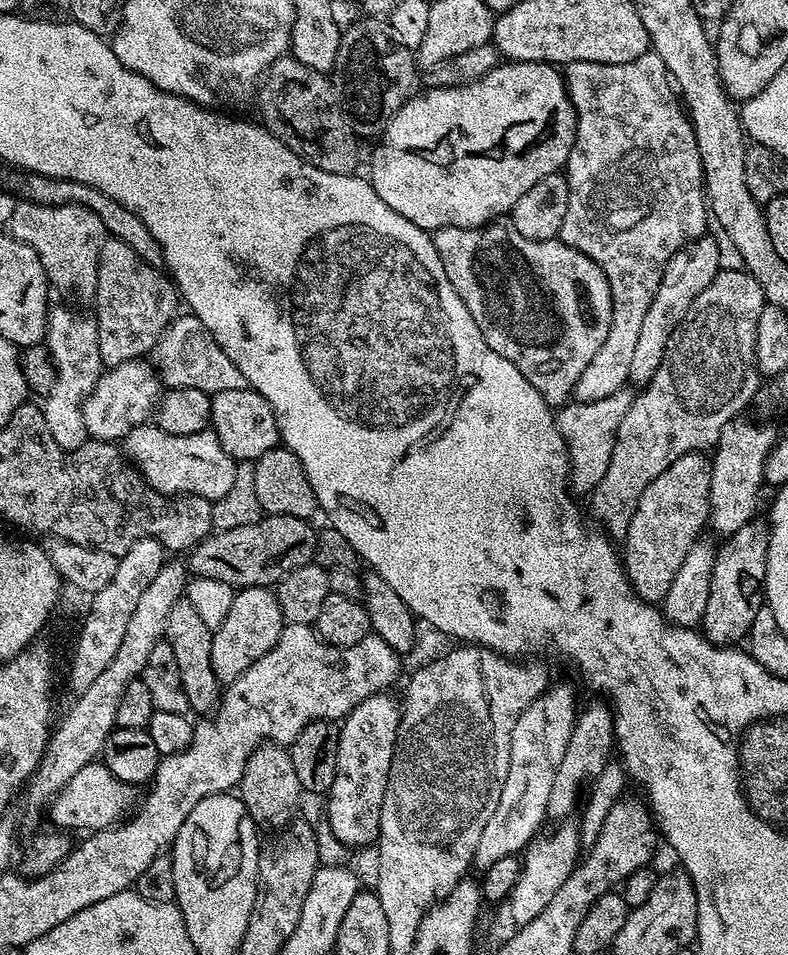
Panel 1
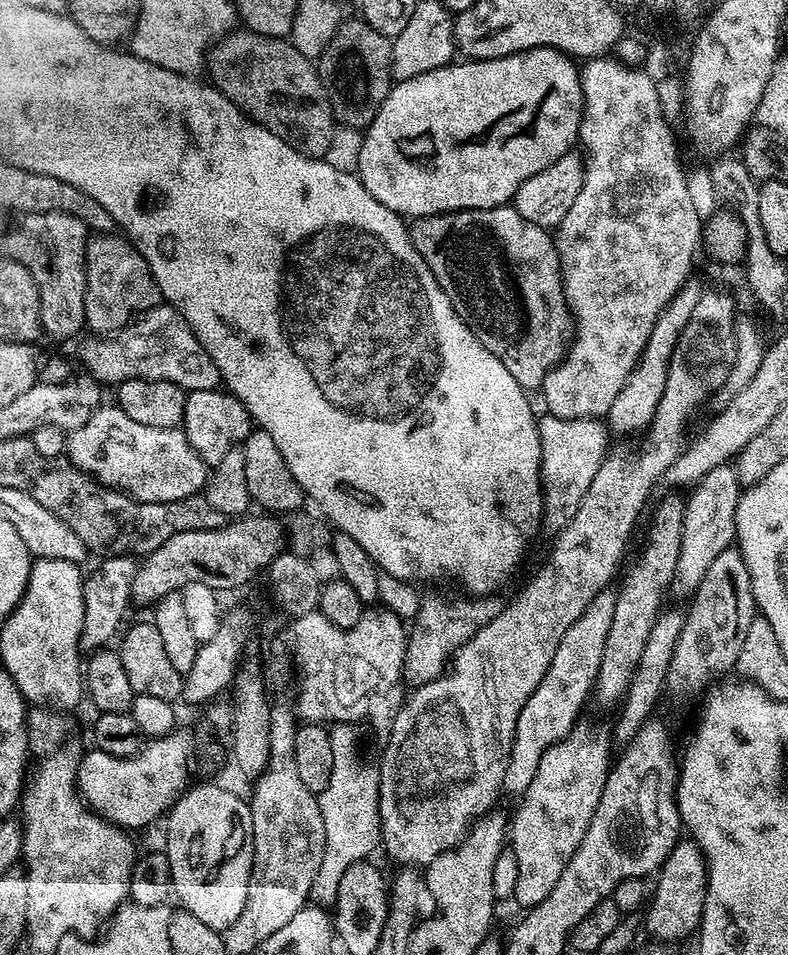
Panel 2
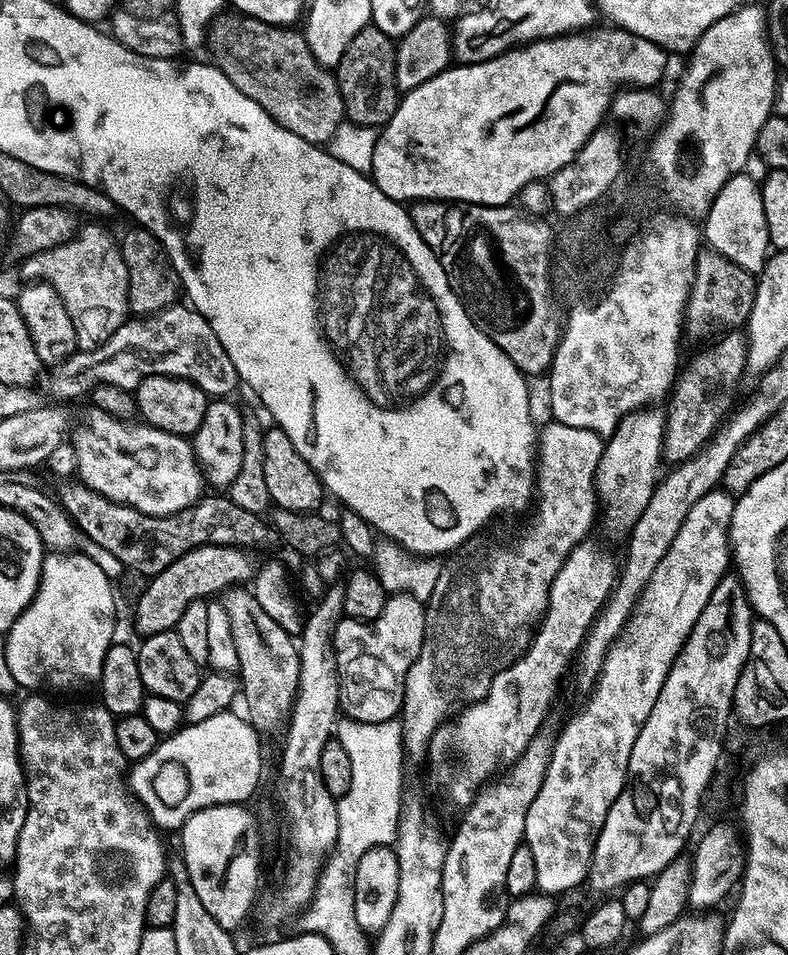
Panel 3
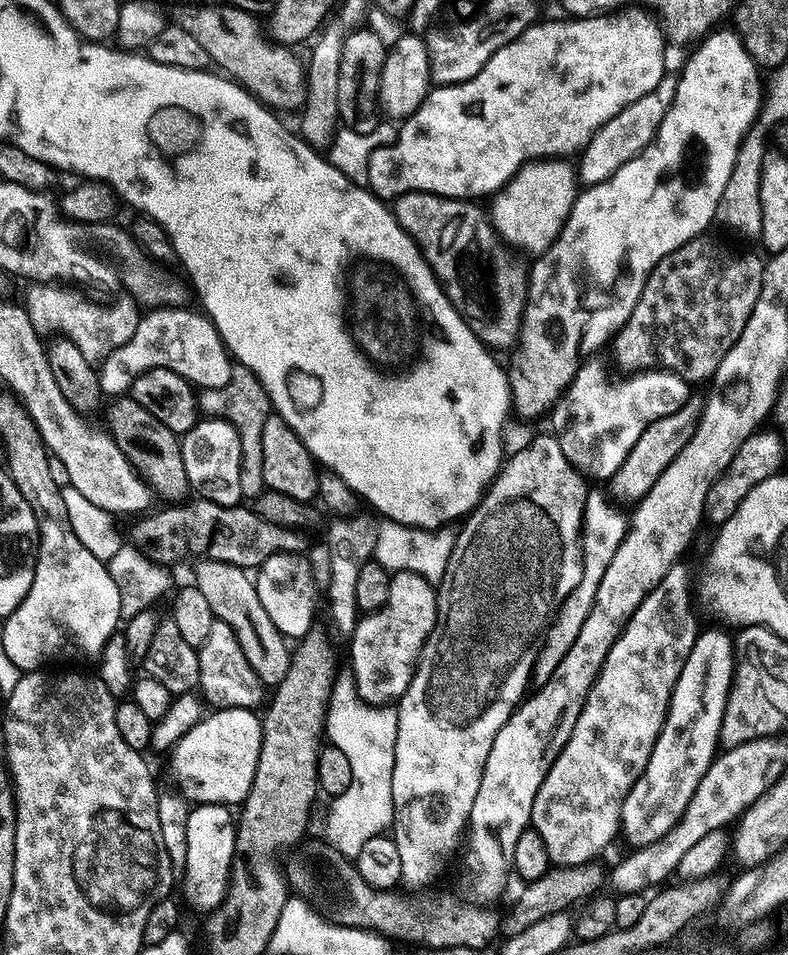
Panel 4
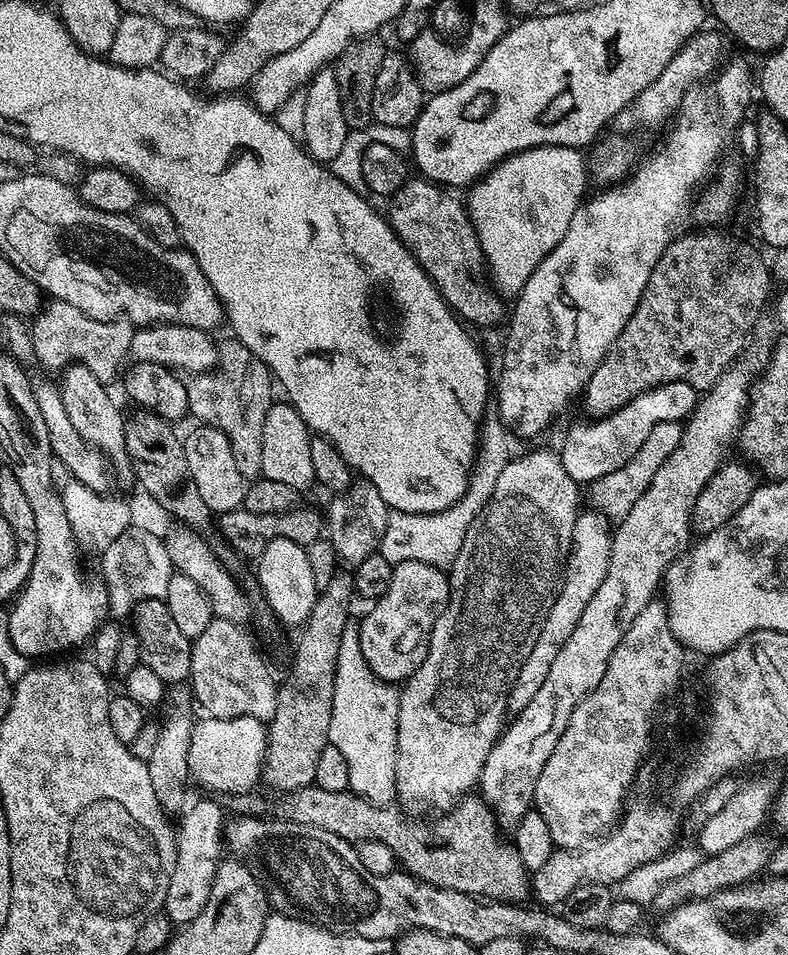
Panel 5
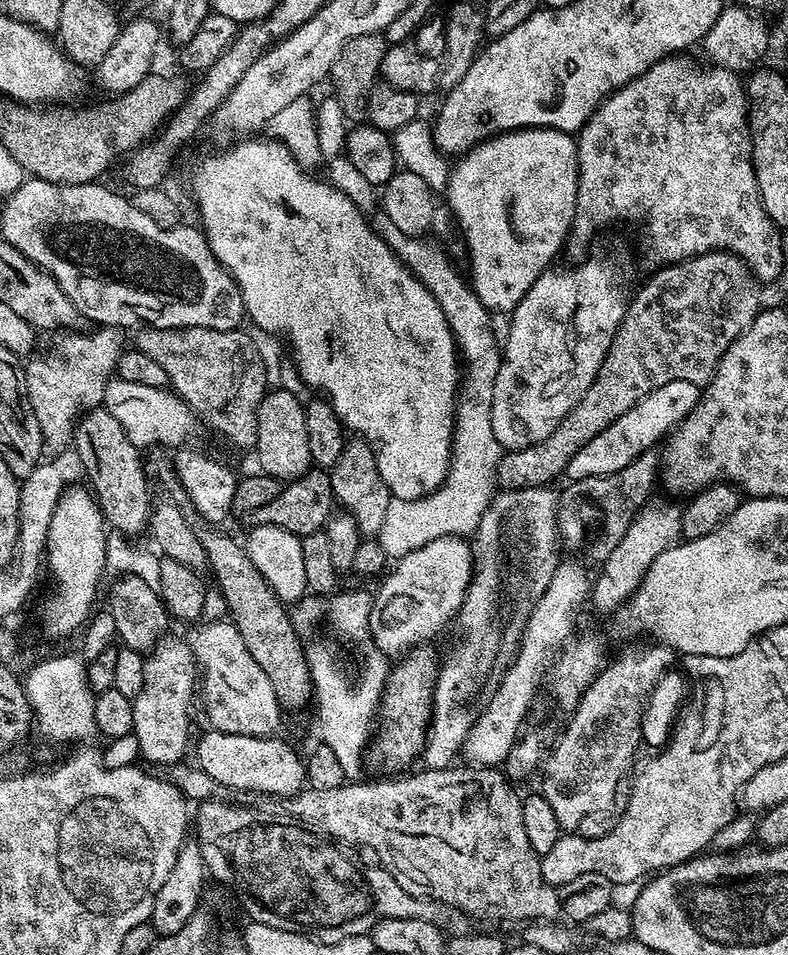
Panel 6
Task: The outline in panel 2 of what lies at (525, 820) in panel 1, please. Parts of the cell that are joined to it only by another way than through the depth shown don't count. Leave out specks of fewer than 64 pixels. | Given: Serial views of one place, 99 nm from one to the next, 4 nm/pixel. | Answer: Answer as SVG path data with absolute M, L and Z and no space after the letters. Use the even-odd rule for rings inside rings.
M590 603L578 621L565 627L542 682L533 690L530 699L524 703L524 709L520 711L520 717L516 720L516 731L510 741L512 754L509 753L506 758L508 766L503 786L505 793L523 794L528 791L530 782L540 768L540 759L544 753L575 729L572 727L575 726L584 703L589 703L593 695L612 626L611 613L600 614L597 606Z

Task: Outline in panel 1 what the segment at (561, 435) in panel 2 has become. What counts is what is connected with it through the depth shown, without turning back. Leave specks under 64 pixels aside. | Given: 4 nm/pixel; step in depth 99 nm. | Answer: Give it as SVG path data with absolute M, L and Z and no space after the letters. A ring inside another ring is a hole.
M621 390L606 398L598 398L596 402L569 402L555 413L556 425L568 447L570 488L573 493L591 493L596 484L602 482L602 474L606 474L606 466L610 466L618 426L626 410L630 410L632 398L631 391Z

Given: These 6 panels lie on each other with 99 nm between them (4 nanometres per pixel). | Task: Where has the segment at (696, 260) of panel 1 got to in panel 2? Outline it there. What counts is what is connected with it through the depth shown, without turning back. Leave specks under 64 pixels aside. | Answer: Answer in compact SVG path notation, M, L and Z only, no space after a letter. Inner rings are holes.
M690 278L676 292L676 297L660 311L656 318L656 324L652 327L650 338L640 355L640 361L632 375L625 382L623 390L618 394L616 404L612 407L610 416L611 427L617 428L620 432L636 432L647 429L652 419L656 417L656 407L662 400L662 394L666 388L670 365L673 363L672 347L679 345L682 340L682 333L688 327L689 320L694 314L694 306L698 306L698 298L702 291L702 285L696 278Z

